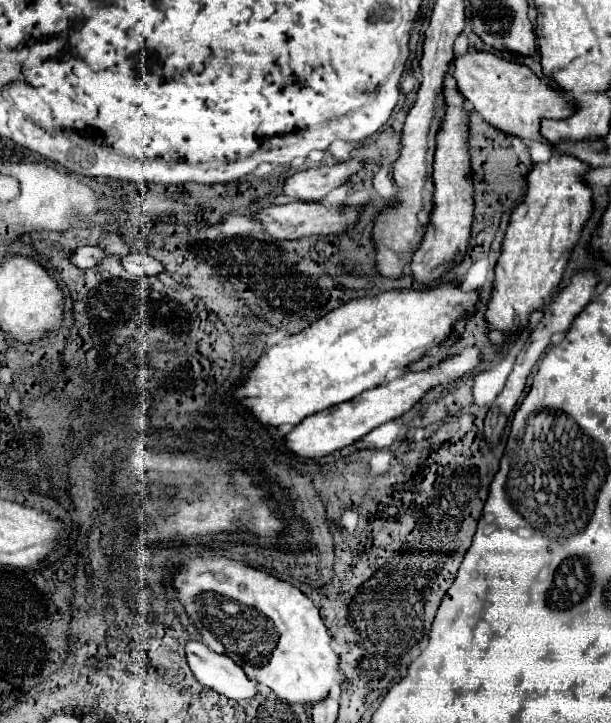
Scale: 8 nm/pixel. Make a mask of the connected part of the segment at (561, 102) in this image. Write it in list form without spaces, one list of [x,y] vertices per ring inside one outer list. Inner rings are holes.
[[[468,50],[454,58],[452,76],[456,80],[458,92],[474,104],[474,110],[494,128],[508,136],[518,136],[526,142],[544,142],[540,136],[542,118],[568,118],[572,114],[572,100],[552,90],[542,78],[538,78],[530,68],[496,56],[486,50]]]

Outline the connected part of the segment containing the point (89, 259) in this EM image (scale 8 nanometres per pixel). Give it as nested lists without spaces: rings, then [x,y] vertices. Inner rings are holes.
[[[82,246],[76,250],[76,254],[72,254],[72,262],[78,268],[92,268],[96,264],[100,264],[104,258],[104,250],[102,248],[92,248],[92,246]]]

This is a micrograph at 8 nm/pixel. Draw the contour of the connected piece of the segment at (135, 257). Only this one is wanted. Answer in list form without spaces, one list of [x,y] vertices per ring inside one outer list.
[[[140,252],[126,254],[122,258],[122,266],[132,276],[148,276],[148,274],[160,274],[160,272],[164,272],[164,266],[158,260],[154,260],[148,254],[140,254]]]

